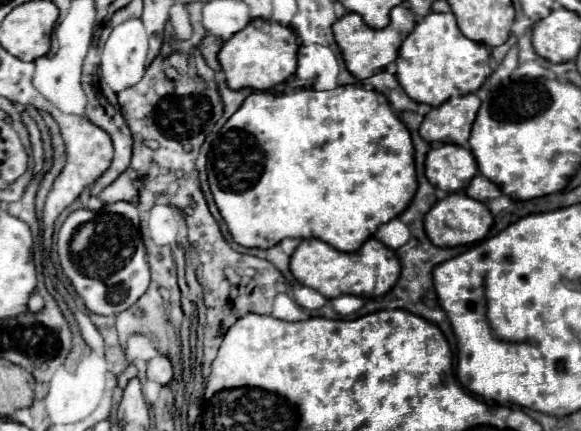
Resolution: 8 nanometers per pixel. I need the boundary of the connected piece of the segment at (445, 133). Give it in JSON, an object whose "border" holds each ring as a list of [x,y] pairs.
{"border":[[[476,94],[452,96],[424,116],[420,136],[426,142],[450,142],[466,146],[478,108],[480,98]]]}

